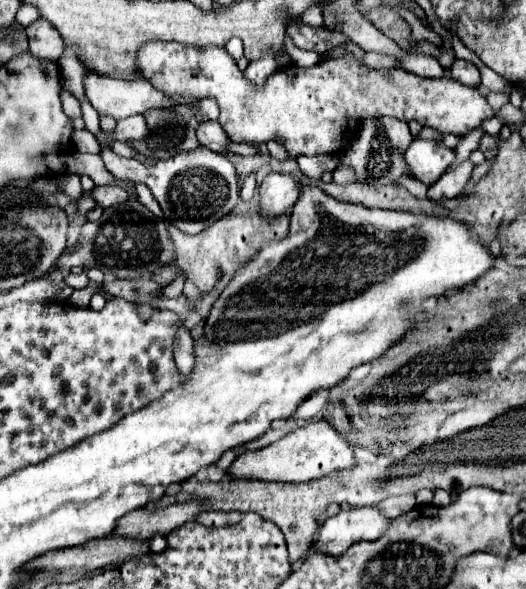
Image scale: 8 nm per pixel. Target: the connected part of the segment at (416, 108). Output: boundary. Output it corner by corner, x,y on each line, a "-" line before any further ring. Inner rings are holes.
150,40
140,46
136,64
140,74
174,104
198,104
204,98
214,98
220,106
220,126
232,142
260,144
276,140
286,146
290,156
306,154
334,154
348,148
352,138
352,122
378,116
394,116
398,120
418,120
422,126
430,126
440,134
464,136
466,132
482,126
484,120
494,116
492,106
486,100
486,90
464,86
448,76
444,78
420,78
402,68
380,68
368,70
354,56
344,56
338,60
322,60
310,68
300,68
290,64
280,72
274,72
264,86
254,86
236,66
236,60
226,52
226,48
196,48
190,44

